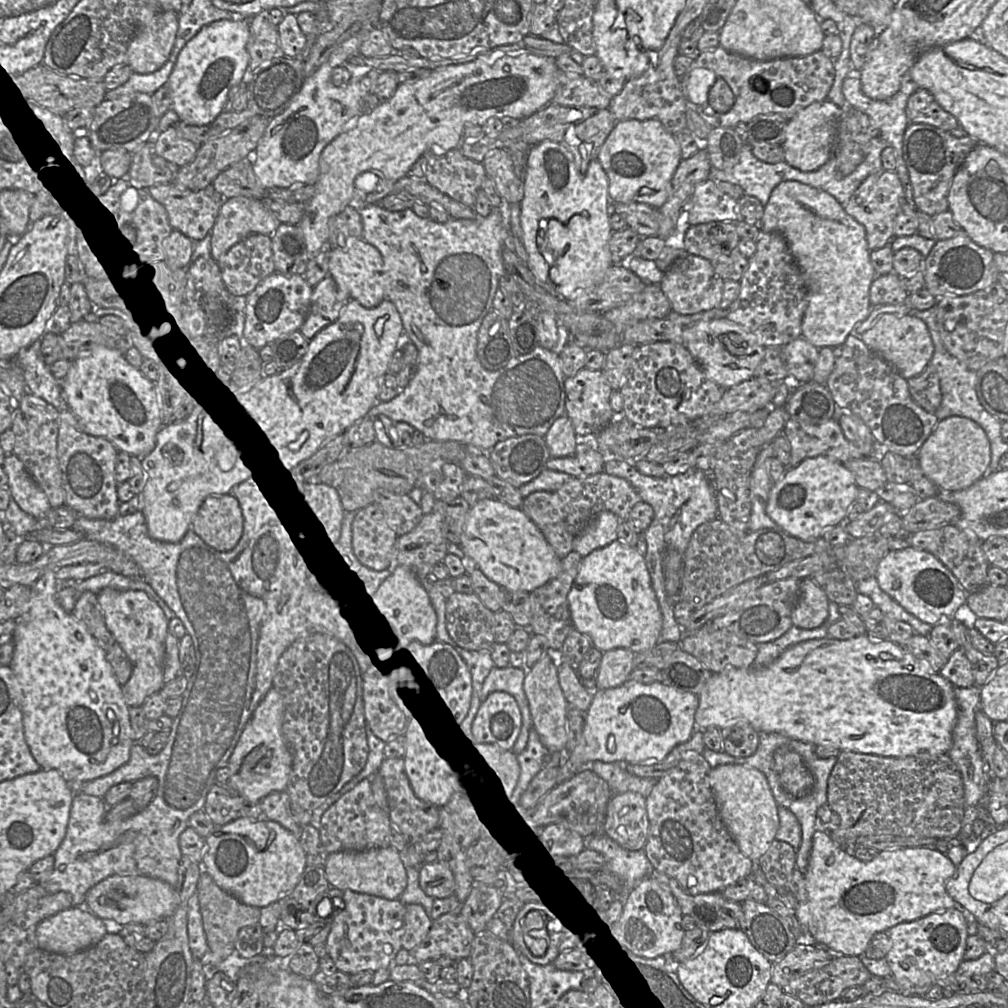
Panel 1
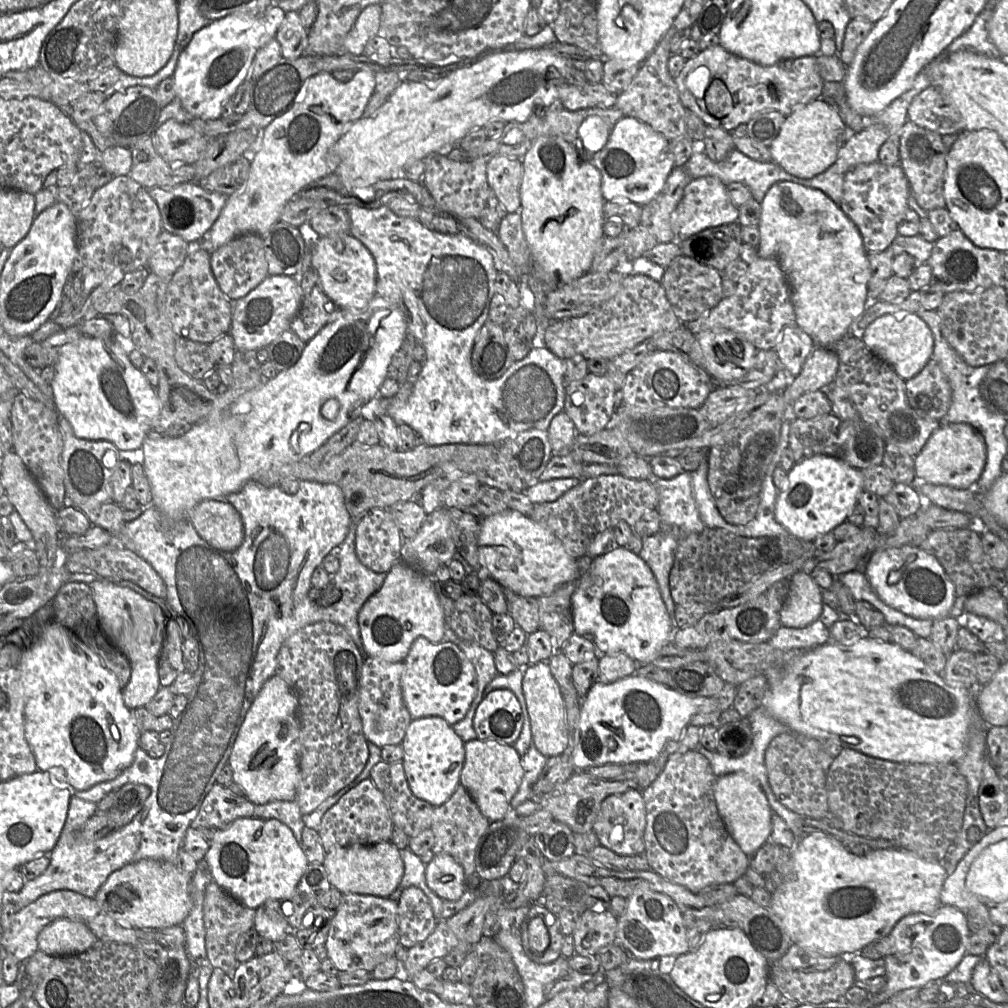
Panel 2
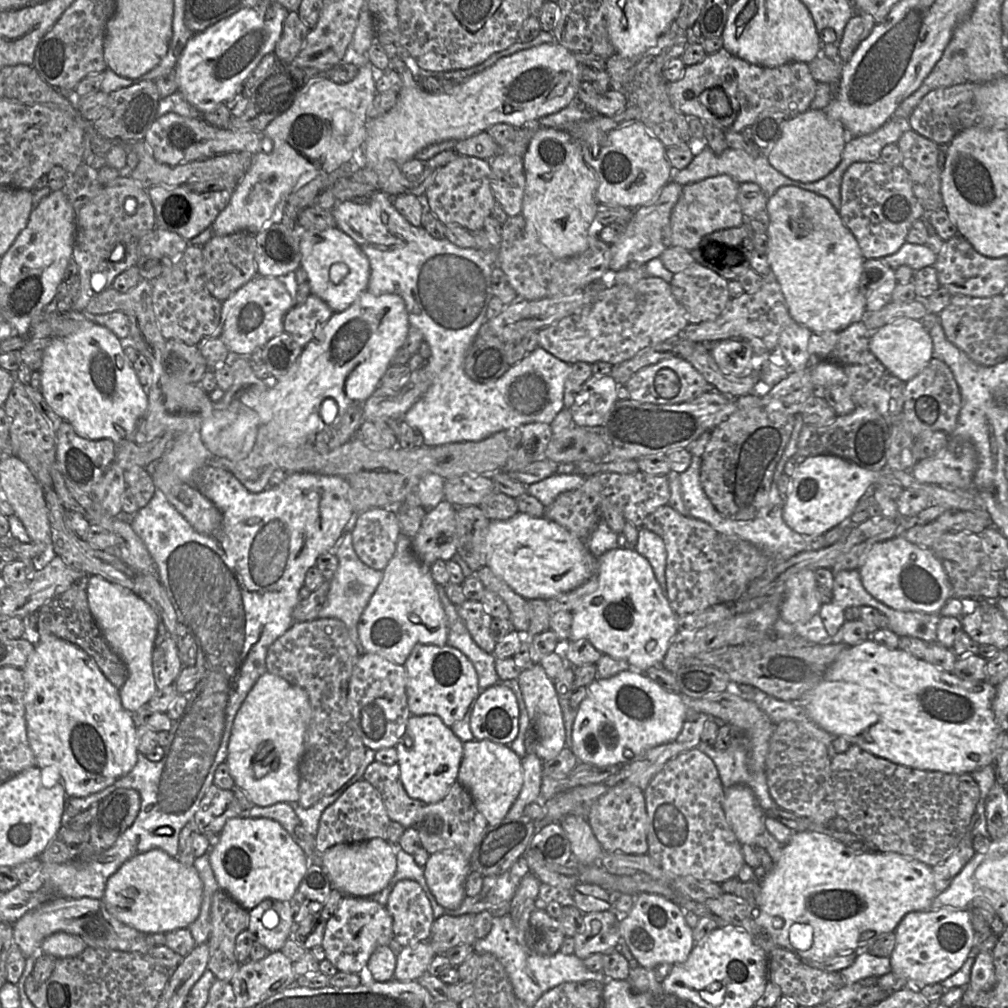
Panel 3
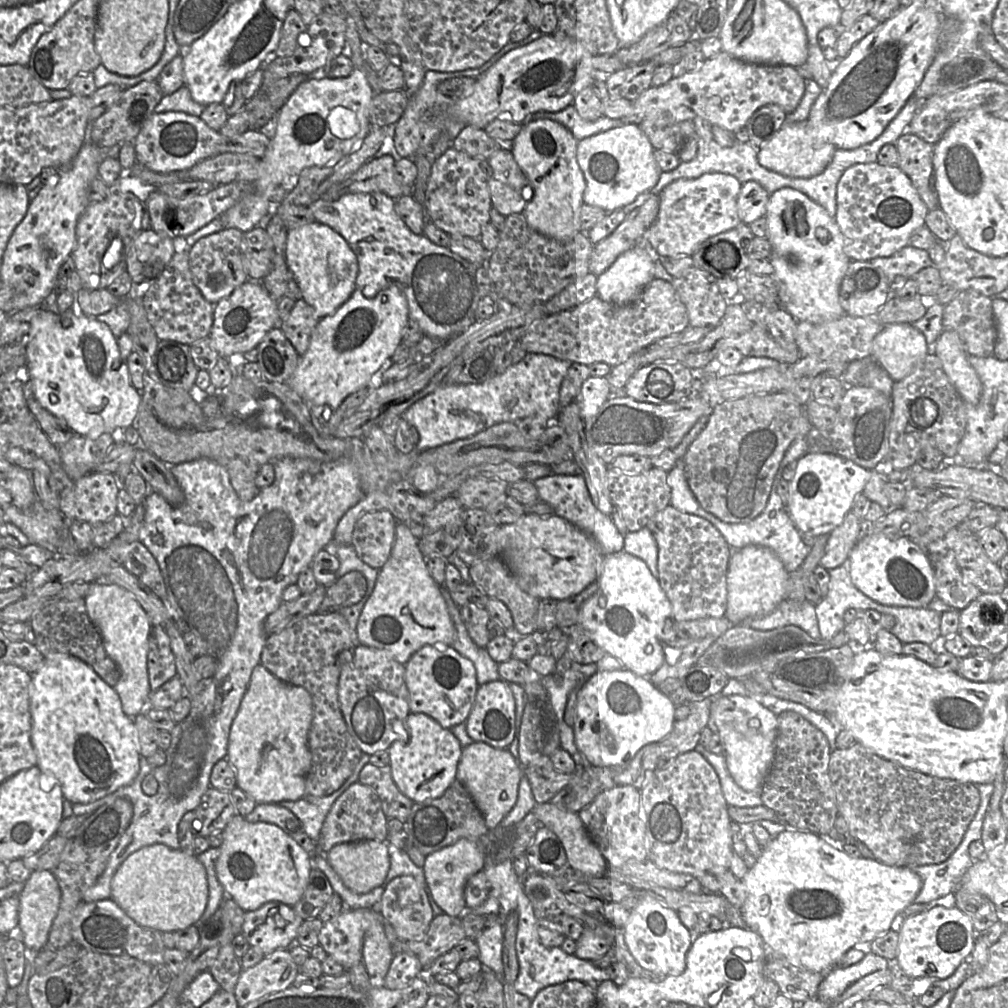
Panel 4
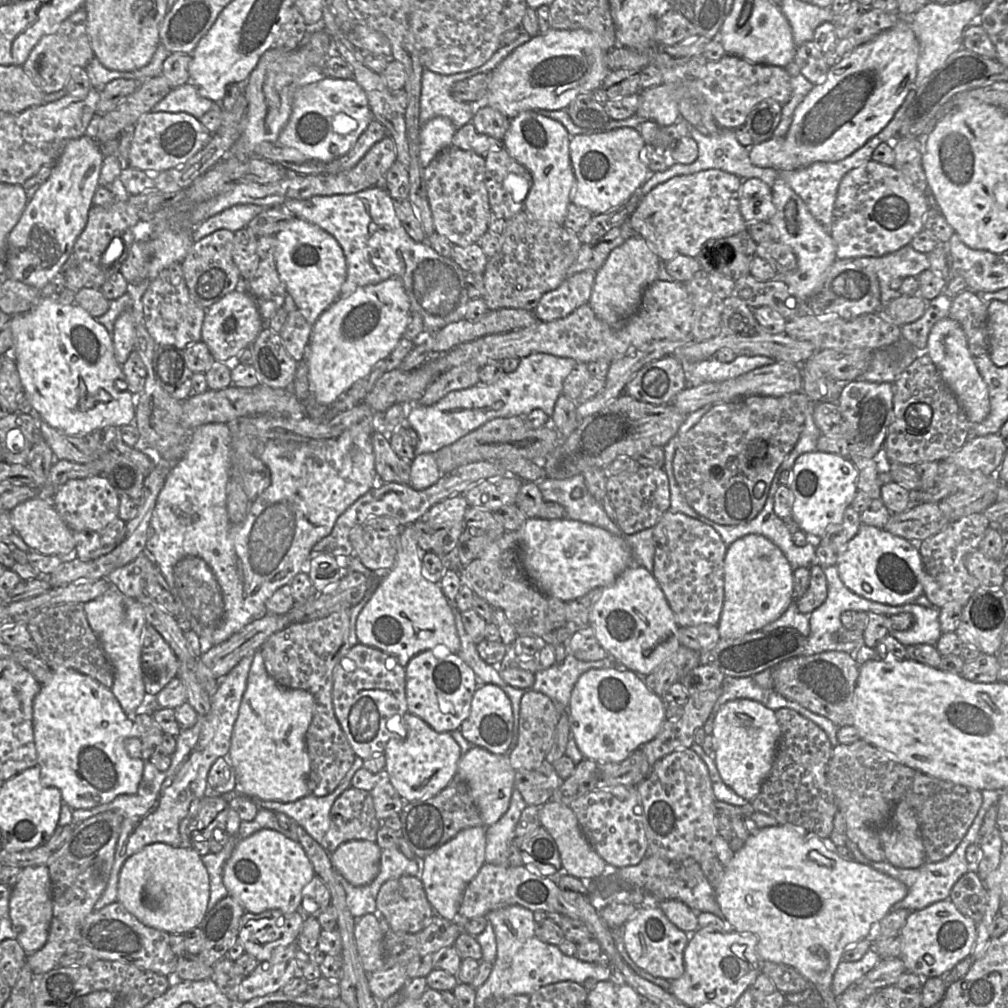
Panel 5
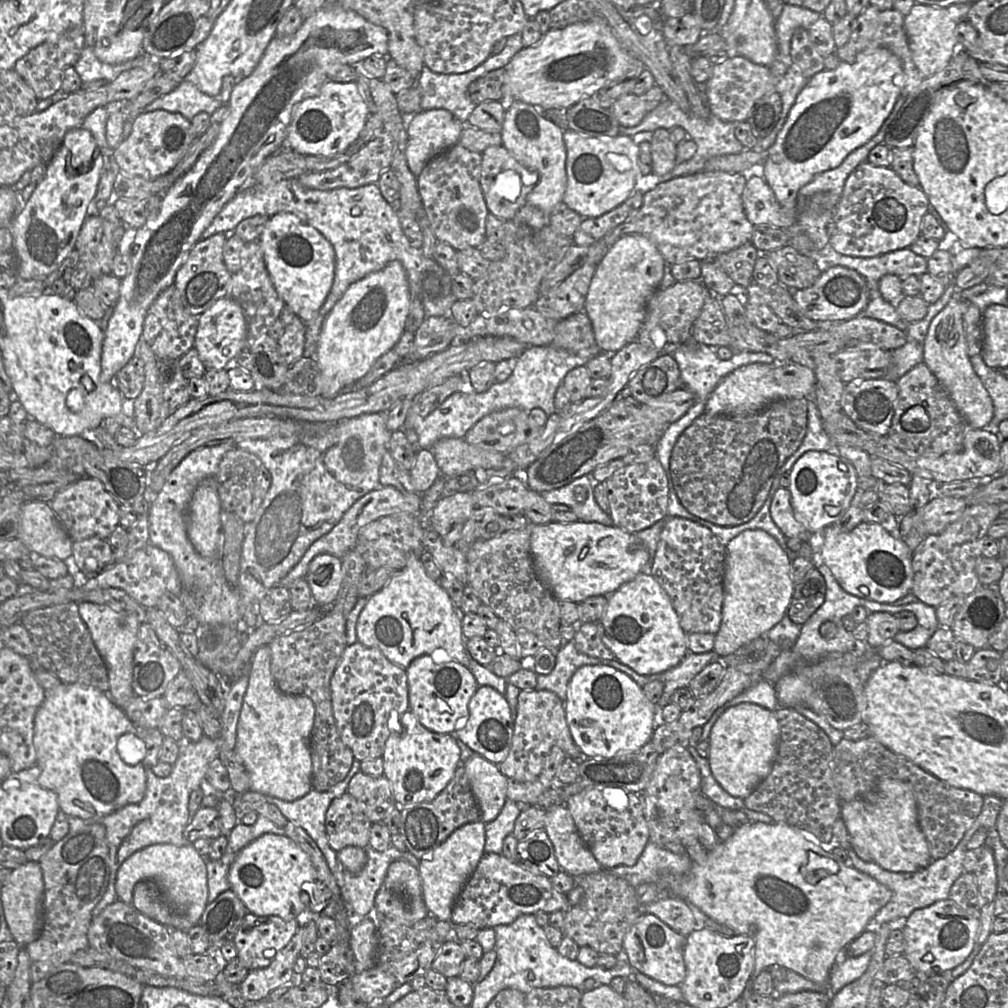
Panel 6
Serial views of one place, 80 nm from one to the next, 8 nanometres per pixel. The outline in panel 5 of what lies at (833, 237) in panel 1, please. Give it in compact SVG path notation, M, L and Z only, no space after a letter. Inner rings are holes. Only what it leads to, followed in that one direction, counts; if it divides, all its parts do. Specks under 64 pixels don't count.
M777 180L772 186L772 193L775 214L769 222L778 230L779 241L792 247L798 257L795 270L777 273L773 280L786 283L797 303L806 302L821 290L828 269L837 260L836 246L830 233L812 216L800 196L787 183Z

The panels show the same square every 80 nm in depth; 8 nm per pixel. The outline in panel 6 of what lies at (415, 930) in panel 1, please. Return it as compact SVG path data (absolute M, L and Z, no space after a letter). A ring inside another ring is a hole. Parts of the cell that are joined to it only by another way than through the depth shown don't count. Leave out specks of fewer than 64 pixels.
M382 886L376 895L375 908L385 917L404 925L411 925L429 916L423 891L422 897L405 898Z

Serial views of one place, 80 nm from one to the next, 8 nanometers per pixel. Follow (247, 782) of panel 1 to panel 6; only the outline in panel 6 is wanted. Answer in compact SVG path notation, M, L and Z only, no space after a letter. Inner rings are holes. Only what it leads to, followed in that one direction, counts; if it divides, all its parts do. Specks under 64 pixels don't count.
M260 647L251 661L234 750L249 774L250 791L294 801L313 789L310 735L315 705L305 695L281 692L271 674L270 664L270 647Z

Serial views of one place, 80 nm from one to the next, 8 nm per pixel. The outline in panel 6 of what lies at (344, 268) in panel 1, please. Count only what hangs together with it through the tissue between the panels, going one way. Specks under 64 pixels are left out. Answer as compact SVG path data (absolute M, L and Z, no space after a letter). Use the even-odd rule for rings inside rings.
M288 212L271 216L258 242L279 296L296 316L309 323L318 315L333 285L335 250L332 244L318 230Z

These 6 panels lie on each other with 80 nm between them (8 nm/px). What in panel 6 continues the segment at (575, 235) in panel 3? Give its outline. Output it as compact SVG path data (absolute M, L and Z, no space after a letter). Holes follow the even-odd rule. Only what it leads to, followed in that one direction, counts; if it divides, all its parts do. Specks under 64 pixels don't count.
M515 101L505 110L500 133L502 146L531 170L535 186L527 195L526 202L541 209L547 215L562 202L567 187L567 150L563 140L564 131L554 122L540 115L531 104Z

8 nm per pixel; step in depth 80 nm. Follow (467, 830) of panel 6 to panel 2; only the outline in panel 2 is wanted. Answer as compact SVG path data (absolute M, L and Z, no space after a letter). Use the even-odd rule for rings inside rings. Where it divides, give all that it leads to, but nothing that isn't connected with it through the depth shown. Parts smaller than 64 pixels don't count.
M438 854L426 865L426 883L441 899L457 901L467 889L462 866L449 854Z

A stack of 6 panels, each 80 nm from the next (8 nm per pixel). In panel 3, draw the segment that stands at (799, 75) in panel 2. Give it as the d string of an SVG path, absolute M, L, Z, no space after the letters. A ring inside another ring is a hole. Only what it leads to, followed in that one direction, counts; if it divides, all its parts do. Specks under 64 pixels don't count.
M722 47L706 55L701 62L685 66L681 78L667 84L667 91L674 108L685 116L694 115L723 132L740 132L751 126L766 109L781 110L788 117L808 110L816 84L807 63L789 62L778 67L762 67L735 57ZM714 87L722 88L729 99L731 113L727 116L718 117L706 107L706 95Z

